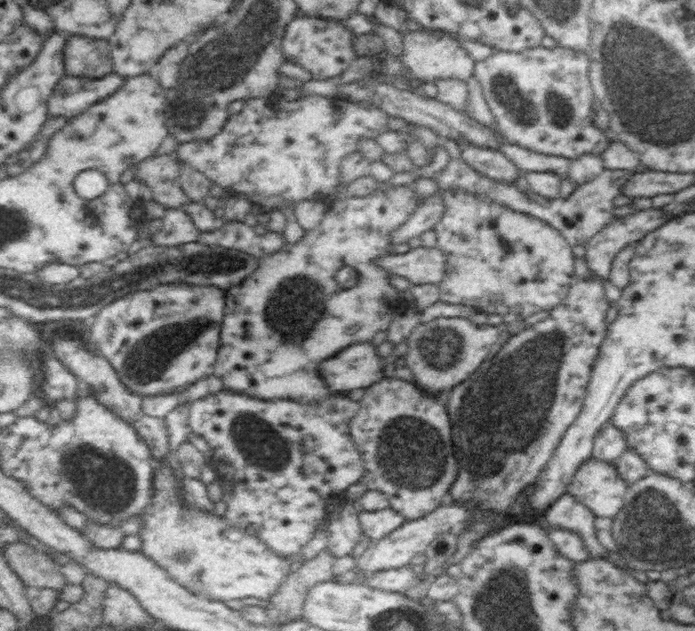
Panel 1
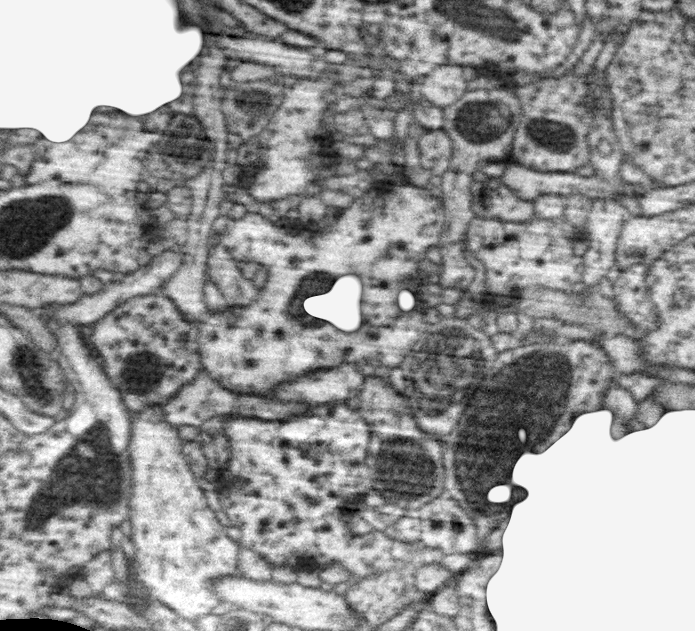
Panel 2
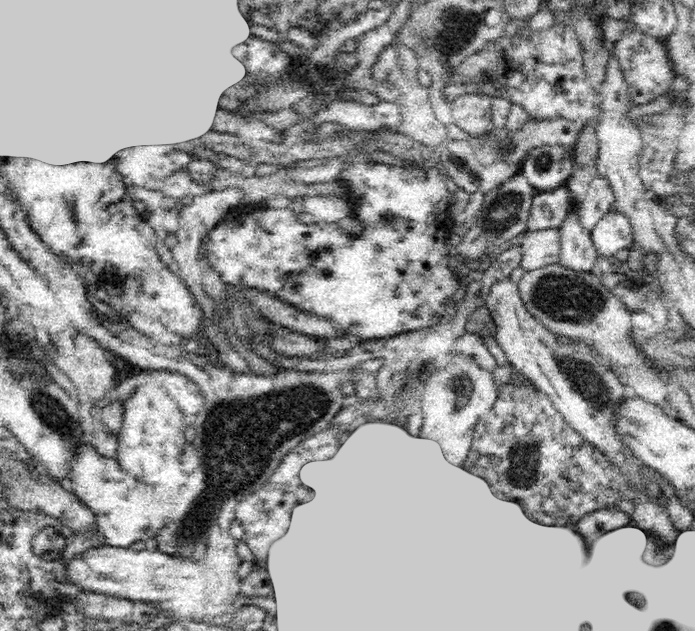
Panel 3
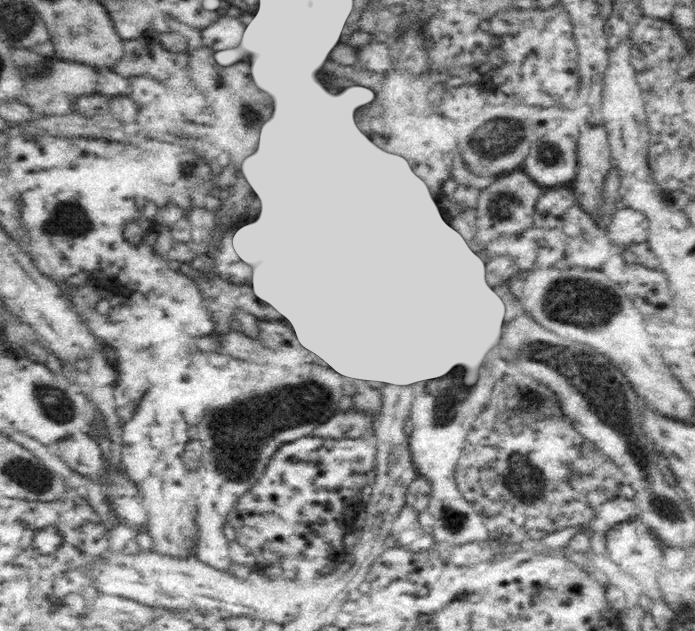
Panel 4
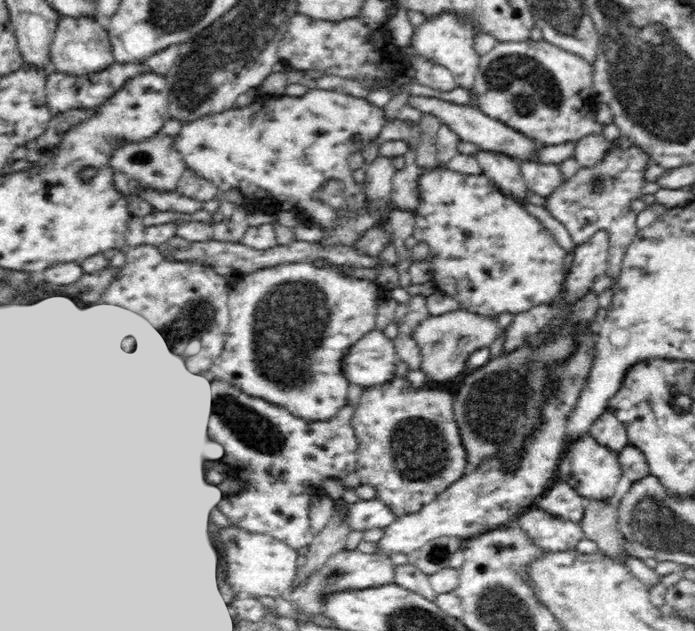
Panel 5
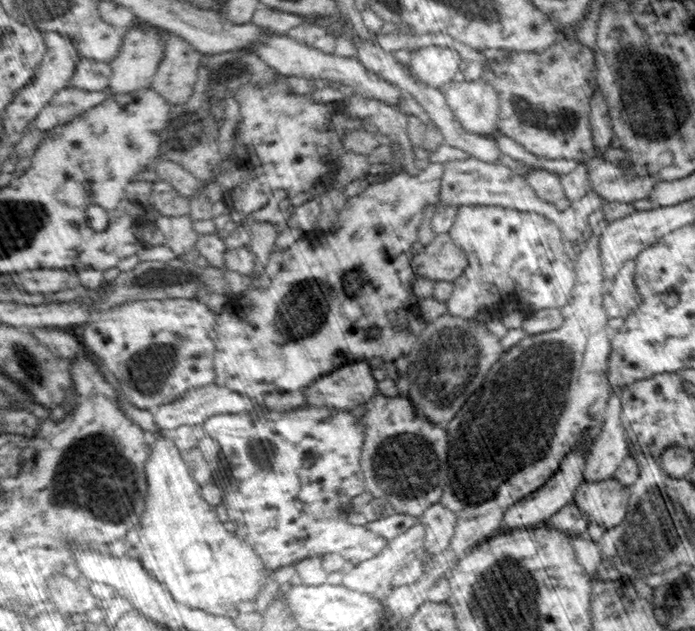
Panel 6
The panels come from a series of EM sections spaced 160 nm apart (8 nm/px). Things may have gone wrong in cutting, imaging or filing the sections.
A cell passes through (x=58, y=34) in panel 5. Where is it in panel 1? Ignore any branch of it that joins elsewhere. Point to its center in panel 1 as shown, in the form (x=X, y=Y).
(x=84, y=57)

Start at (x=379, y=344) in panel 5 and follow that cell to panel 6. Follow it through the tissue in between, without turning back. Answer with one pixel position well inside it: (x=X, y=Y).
(x=351, y=385)

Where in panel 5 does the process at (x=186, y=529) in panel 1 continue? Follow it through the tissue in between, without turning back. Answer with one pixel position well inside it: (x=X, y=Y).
(x=256, y=564)

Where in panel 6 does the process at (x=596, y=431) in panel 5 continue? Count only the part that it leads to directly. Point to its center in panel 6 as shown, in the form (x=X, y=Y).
(x=612, y=448)

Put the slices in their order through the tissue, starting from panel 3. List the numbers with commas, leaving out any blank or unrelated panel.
3, 4, 2, 6, 1, 5

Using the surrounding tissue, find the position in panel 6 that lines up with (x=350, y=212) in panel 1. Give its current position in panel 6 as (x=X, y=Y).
(x=351, y=209)

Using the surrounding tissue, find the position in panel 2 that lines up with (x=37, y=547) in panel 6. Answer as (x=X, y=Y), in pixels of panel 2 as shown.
(x=28, y=541)

